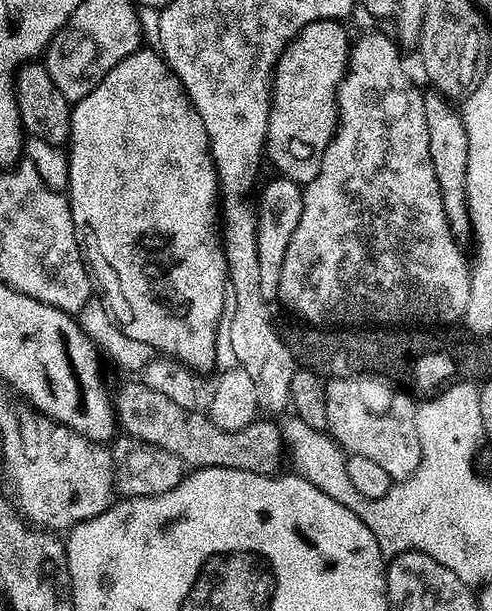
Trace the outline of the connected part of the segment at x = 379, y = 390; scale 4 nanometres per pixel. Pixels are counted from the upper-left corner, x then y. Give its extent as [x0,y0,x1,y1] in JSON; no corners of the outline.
[325,376,421,480]

